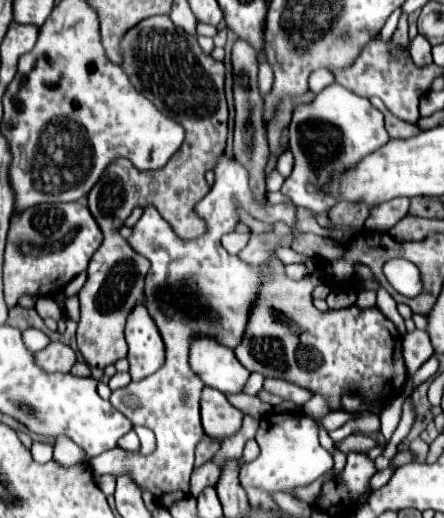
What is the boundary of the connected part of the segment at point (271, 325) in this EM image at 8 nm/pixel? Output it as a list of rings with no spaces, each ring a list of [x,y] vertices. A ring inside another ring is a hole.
[[[271,254],[271,258],[263,262],[259,270],[263,270],[265,280],[261,282],[259,294],[249,310],[243,340],[235,348],[237,360],[249,372],[259,372],[265,378],[281,378],[307,388],[311,394],[321,394],[329,410],[343,410],[341,398],[347,392],[361,394],[379,406],[385,406],[391,398],[401,394],[401,386],[407,382],[407,368],[401,354],[401,334],[379,308],[349,306],[345,310],[321,312],[313,306],[312,299],[313,288],[325,279],[321,270],[314,271],[309,280],[291,280],[287,278],[285,266],[277,254]]]

